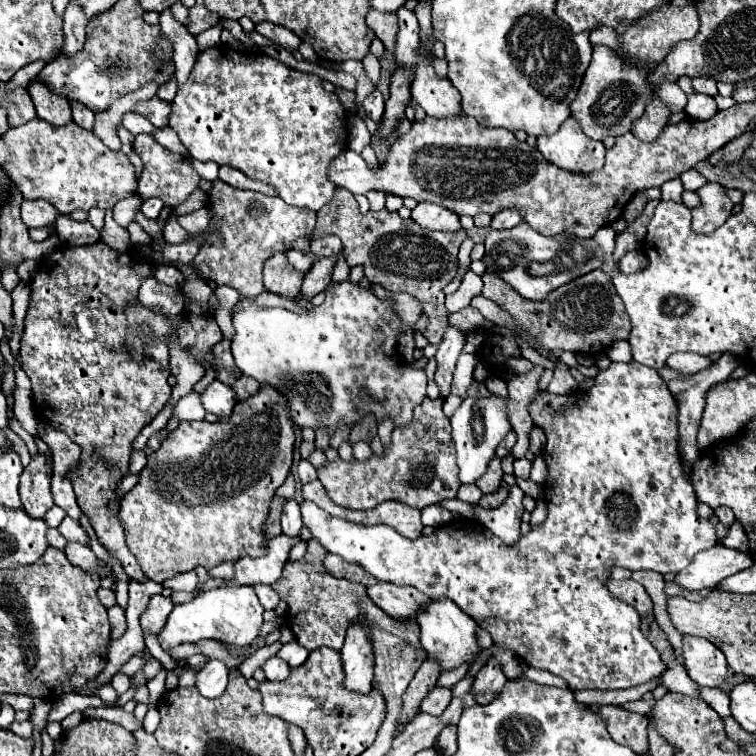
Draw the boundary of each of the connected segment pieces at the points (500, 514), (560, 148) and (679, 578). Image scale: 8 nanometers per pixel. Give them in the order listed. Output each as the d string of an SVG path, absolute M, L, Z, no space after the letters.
M516 477L516 485L508 489L508 499L498 509L480 509L480 505L474 507L474 517L484 523L486 529L490 529L494 535L498 535L502 541L512 545L520 537L520 523L522 523L522 497L524 493L532 499L542 499L544 487L534 483L532 479L520 479Z
M570 117L552 137L538 137L536 147L552 165L582 175L600 171L606 153L604 143L586 139L578 123Z
M722 543L700 551L694 561L676 573L676 583L688 591L714 589L726 577L744 571L752 565L752 557L738 549L728 549Z

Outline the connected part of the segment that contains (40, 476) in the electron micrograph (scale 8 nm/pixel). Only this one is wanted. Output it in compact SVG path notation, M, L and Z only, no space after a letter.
M42 453L32 457L30 465L24 467L18 491L24 511L30 517L44 517L44 513L54 507L54 499L50 493L50 467Z

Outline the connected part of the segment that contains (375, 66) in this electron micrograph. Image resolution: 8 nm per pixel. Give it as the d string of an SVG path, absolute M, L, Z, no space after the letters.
M368 53L368 55L362 59L362 65L364 65L364 73L368 75L368 79L370 79L372 83L378 83L378 77L380 77L380 63L378 63L378 59L376 59L372 53Z

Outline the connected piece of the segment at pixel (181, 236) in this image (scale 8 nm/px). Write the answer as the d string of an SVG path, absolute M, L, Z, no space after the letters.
M172 215L170 219L168 219L168 223L166 223L166 227L164 227L164 239L166 239L166 243L170 243L170 245L176 245L176 243L184 243L188 237L186 237L188 233L176 223L176 217Z

